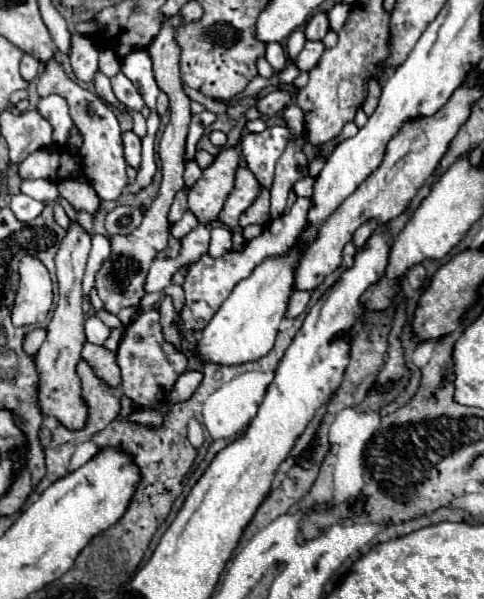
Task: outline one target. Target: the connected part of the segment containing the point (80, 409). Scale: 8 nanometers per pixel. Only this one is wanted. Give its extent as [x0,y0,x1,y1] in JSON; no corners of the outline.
[36,220,90,430]

